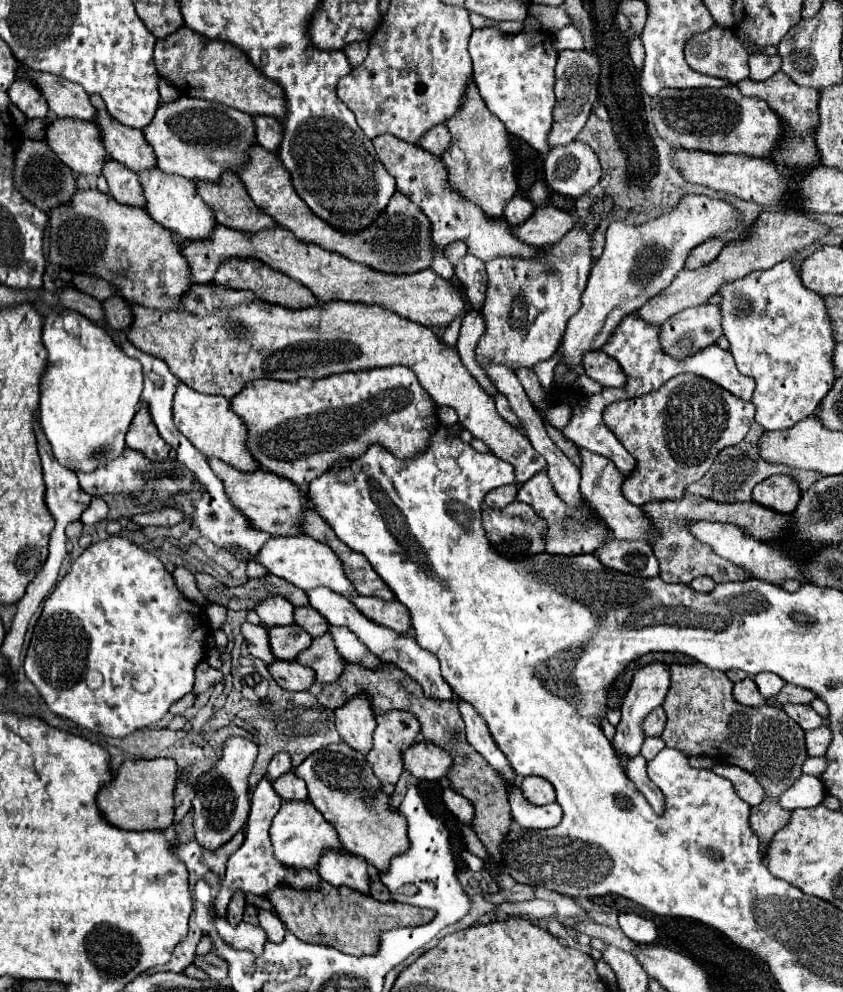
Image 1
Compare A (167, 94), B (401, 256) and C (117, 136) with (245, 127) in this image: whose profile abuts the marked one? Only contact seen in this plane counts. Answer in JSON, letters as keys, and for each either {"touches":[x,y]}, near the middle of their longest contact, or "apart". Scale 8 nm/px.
{"A":{"touches":[170,101]},"B":{"touches":[246,156]},"C":{"touches":[150,146]}}

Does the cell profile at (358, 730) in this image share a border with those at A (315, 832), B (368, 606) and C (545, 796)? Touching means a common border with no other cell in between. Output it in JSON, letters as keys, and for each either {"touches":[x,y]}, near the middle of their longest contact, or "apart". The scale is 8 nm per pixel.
{"A":"apart","B":"apart","C":"apart"}

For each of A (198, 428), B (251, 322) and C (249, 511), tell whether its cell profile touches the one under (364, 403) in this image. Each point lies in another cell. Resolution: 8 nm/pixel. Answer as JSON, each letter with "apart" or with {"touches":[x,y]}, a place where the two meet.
{"A":{"touches":[246,434]},"B":{"touches":[343,372]},"C":{"touches":[283,478]}}

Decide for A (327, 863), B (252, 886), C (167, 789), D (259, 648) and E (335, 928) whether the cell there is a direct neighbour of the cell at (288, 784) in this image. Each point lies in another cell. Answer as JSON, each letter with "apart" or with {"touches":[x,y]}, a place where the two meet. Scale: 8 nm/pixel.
{"A":"apart","B":{"touches":[276,792]},"C":"apart","D":"apart","E":"apart"}

